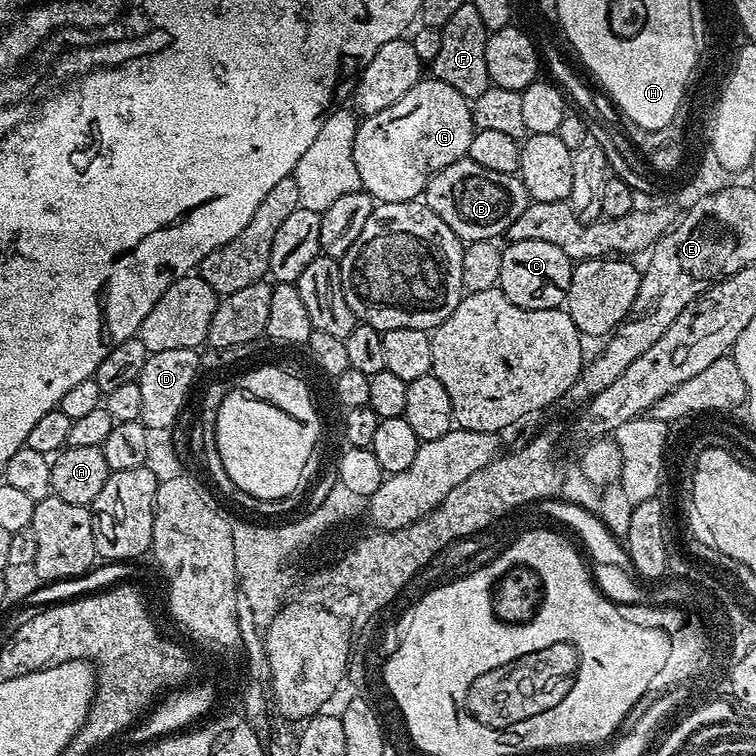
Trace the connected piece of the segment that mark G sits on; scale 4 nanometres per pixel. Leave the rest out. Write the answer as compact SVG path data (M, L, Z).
M421 78L394 106L386 106L386 110L378 110L378 114L363 117L356 125L354 134L354 166L358 166L358 178L363 191L372 195L373 201L389 204L390 202L406 202L417 199L424 187L430 182L438 170L450 166L450 162L458 162L467 157L474 125L472 123L472 106L468 99L454 86L446 86L446 82L435 78Z

